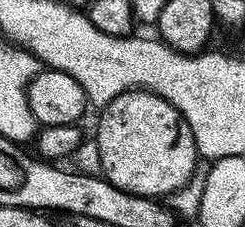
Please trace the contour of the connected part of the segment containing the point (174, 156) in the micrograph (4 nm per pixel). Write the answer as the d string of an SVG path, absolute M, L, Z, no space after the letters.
M128 89L123 95L111 99L111 103L103 106L100 113L95 141L101 160L100 172L115 187L137 196L165 199L181 189L198 172L199 154L191 127L185 122L185 116L158 93L151 93L148 89Z

